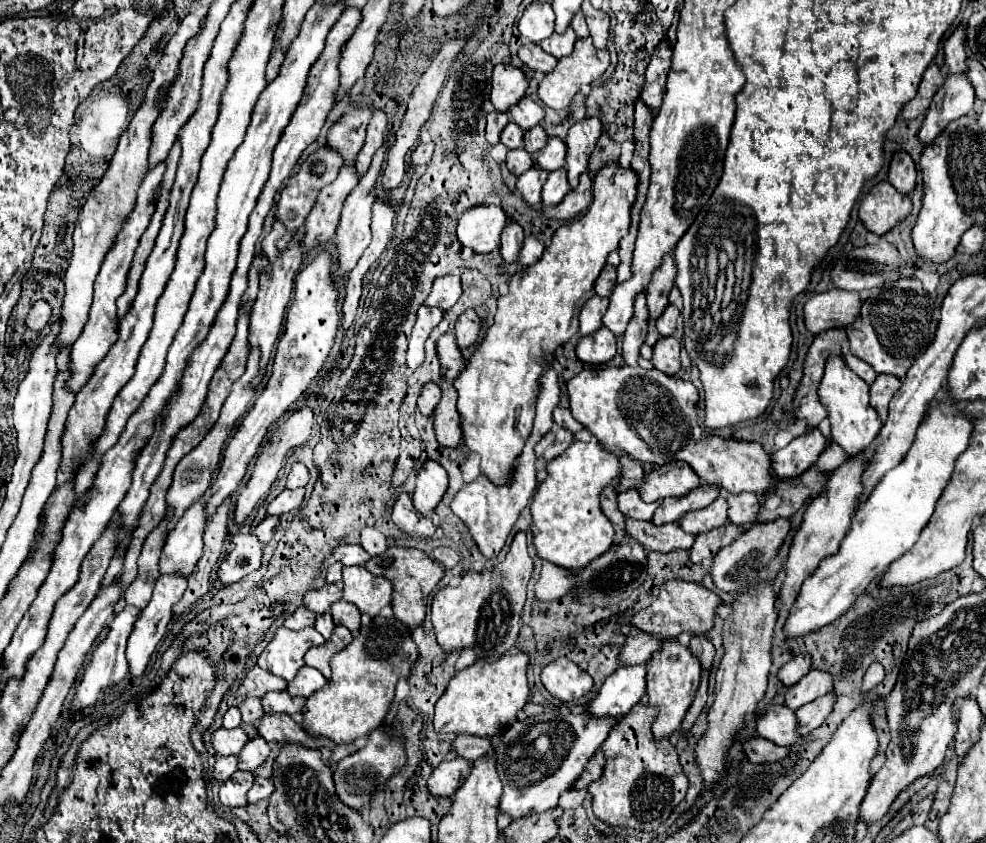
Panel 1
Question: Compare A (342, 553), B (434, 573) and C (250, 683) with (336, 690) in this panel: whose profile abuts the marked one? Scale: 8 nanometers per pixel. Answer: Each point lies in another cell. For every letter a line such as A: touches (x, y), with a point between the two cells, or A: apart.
A: apart
B: touches (401, 622)
C: apart

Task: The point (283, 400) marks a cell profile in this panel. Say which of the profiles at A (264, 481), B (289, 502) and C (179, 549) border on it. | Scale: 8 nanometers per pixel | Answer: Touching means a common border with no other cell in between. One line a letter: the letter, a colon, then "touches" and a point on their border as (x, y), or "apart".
A: touches (260, 448)
B: apart
C: touches (203, 510)

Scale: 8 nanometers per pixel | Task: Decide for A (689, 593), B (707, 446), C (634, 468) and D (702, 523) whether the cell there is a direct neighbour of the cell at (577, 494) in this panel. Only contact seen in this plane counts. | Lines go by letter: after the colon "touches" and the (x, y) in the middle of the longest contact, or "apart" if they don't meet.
A: apart
B: touches (599, 443)
C: touches (620, 467)
D: apart

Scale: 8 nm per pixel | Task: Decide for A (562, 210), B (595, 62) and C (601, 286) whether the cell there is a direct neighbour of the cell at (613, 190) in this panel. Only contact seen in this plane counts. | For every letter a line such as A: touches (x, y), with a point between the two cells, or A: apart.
A: touches (587, 207)
B: apart
C: touches (597, 278)

